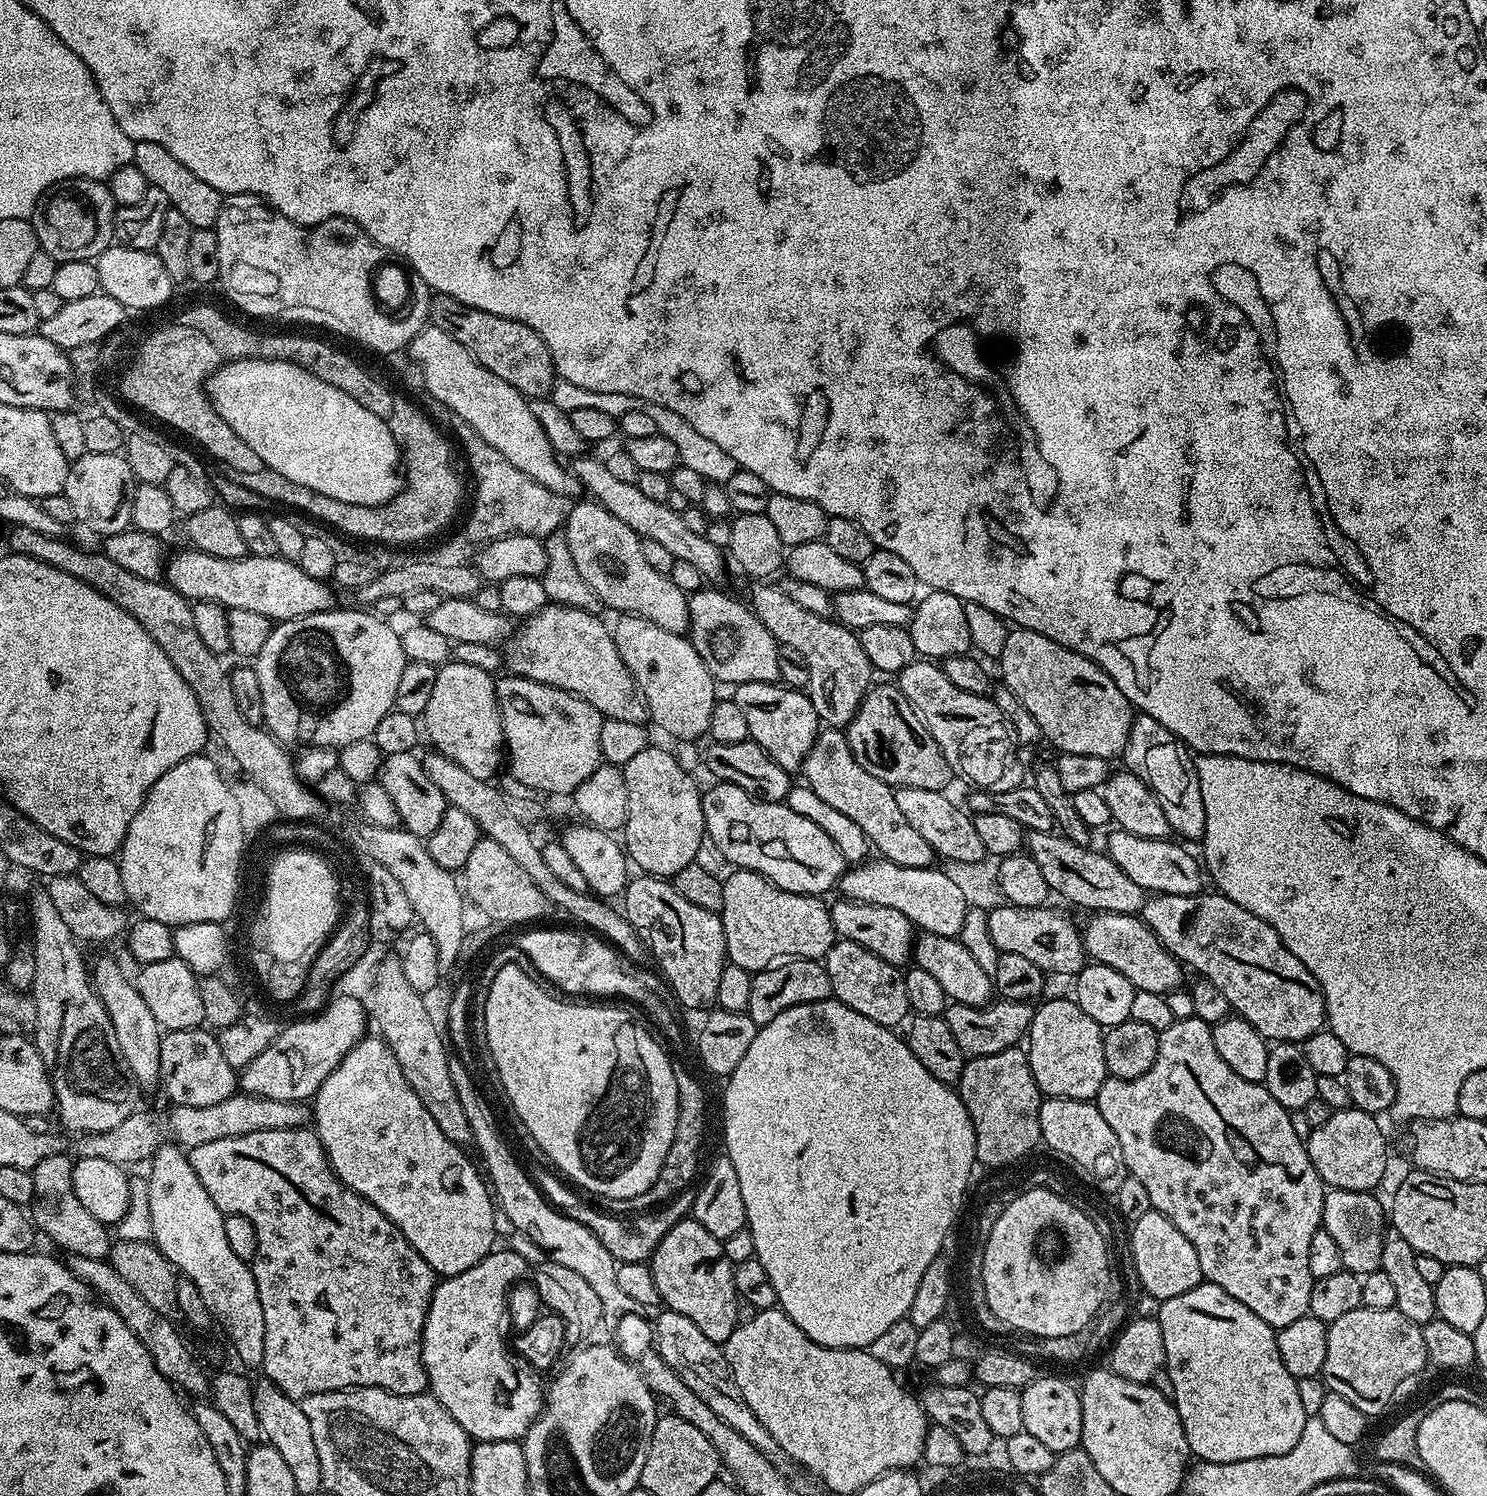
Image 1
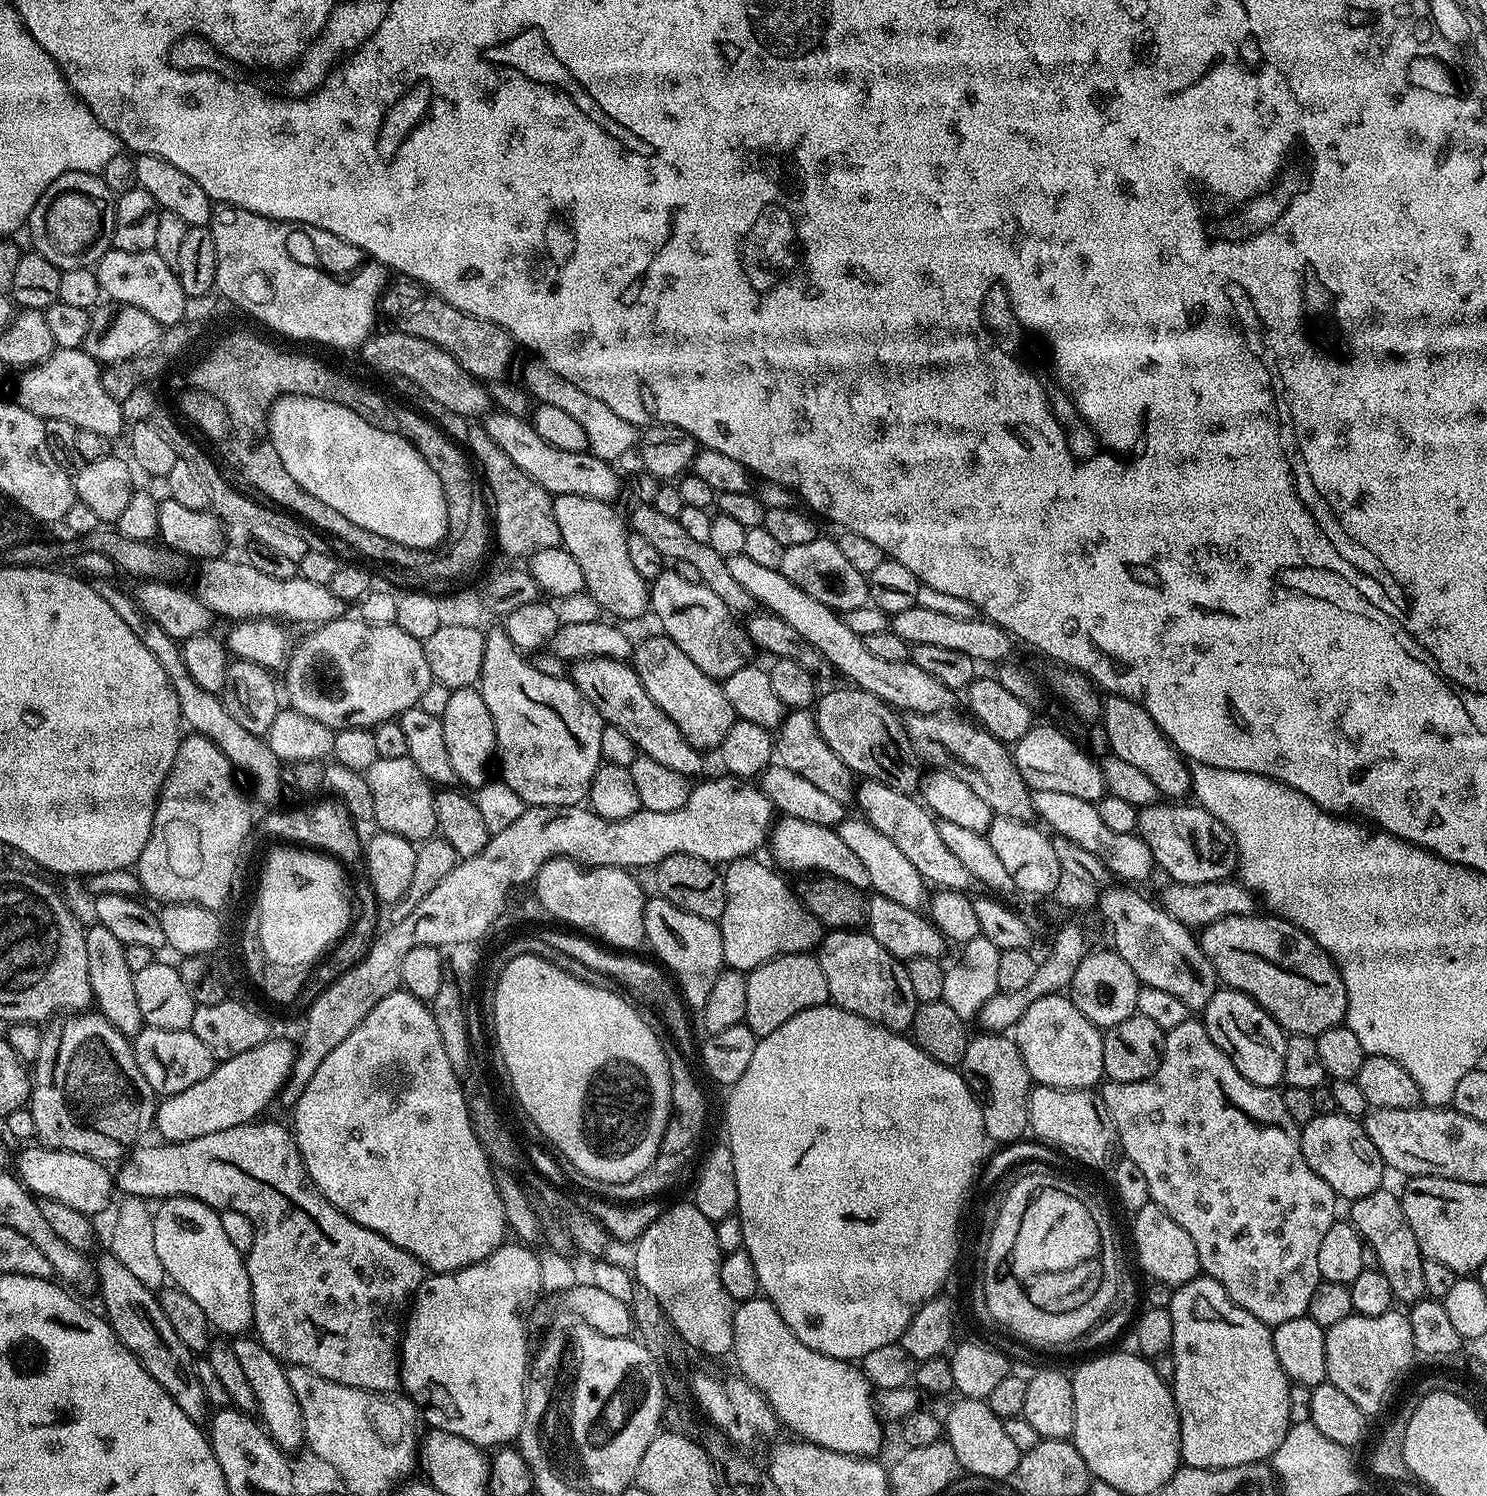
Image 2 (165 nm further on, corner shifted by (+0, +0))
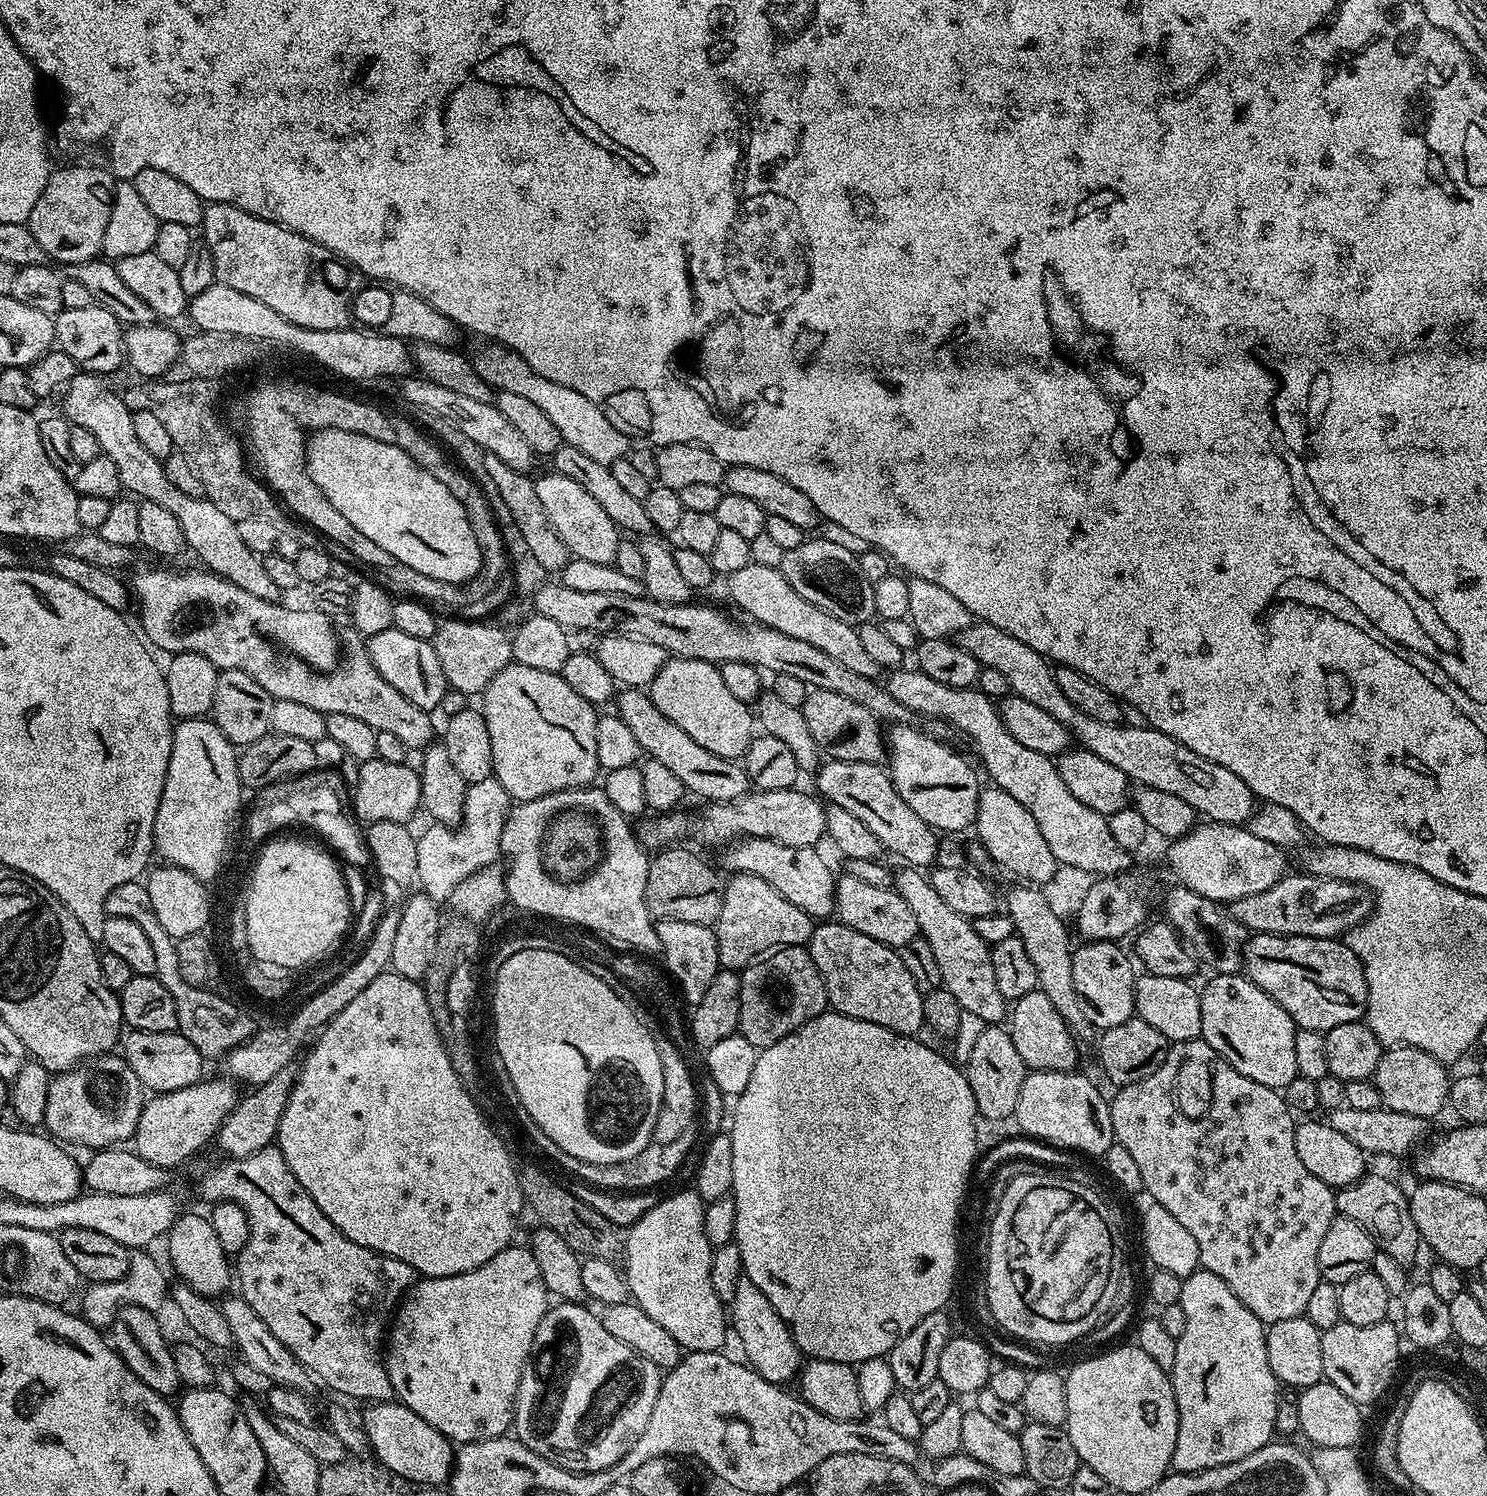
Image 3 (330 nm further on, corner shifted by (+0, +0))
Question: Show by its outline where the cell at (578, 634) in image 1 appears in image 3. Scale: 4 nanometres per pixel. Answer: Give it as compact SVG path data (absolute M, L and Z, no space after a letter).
M624 688L615 697L615 704L615 711L622 718L622 722L630 726L630 731L634 733L641 753L645 757L663 762L682 781L682 786L691 795L693 792L694 795L701 796L701 801L713 804L730 802L748 795L750 785L743 763L718 758L718 754L710 754L710 750L698 746L694 738L690 738L682 729L674 726L674 722L670 722L670 718L666 718L666 714L662 714L662 710L654 706L647 691L638 688Z

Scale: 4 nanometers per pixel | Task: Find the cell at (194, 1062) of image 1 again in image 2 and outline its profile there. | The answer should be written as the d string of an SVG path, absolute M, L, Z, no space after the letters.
M145 1026L131 1041L131 1046L138 1070L142 1070L152 1091L164 1098L172 1097L189 1089L194 1083L201 1082L218 1063L191 1030L158 1030Z

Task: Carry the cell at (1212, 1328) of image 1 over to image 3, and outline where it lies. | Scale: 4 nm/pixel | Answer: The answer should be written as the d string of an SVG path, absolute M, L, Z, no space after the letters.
M1203 1270L1191 1272L1183 1282L1179 1304L1186 1313L1186 1330L1176 1337L1176 1361L1170 1373L1178 1406L1178 1442L1172 1468L1177 1472L1205 1472L1207 1468L1238 1462L1273 1443L1282 1388L1266 1358L1266 1326L1238 1302L1234 1290L1222 1278Z

